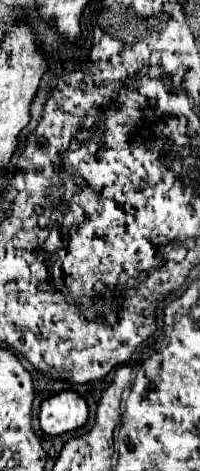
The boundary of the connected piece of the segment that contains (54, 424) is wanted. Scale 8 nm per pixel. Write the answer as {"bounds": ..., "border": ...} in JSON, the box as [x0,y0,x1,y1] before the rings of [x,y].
{"bounds":[40,390,88,436],"border":[[[64,390],[58,392],[40,404],[40,428],[48,436],[60,436],[64,432],[76,430],[84,426],[88,420],[88,406],[86,400],[74,392]]]}

